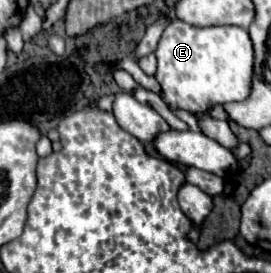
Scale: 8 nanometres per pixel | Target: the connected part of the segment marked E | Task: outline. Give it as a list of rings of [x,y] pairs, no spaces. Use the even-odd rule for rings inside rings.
[[[174,19],[162,33],[162,39],[156,49],[158,57],[158,71],[156,79],[162,87],[160,97],[162,101],[172,109],[184,109],[192,115],[206,115],[214,105],[226,105],[226,103],[238,103],[246,101],[252,91],[252,75],[254,75],[254,49],[252,41],[246,29],[236,25],[224,25],[224,27],[196,27],[188,25],[180,19]]]

